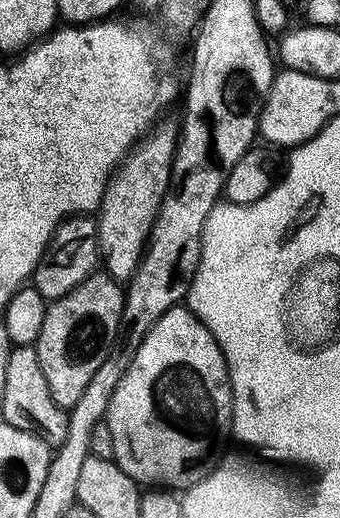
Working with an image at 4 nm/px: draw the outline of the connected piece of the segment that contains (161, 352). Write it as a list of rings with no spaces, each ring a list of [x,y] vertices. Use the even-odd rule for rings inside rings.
[[[176,306],[167,310],[146,333],[111,398],[107,423],[113,439],[113,459],[138,485],[184,490],[217,467],[233,426],[229,368],[211,330],[207,330],[205,323],[188,307]]]

